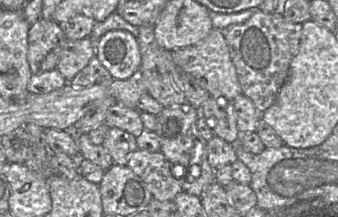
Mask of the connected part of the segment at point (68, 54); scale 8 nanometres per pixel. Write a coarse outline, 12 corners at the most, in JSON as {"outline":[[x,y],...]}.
{"outline":[[91,37],[66,39],[57,69],[69,83],[96,56]]}

